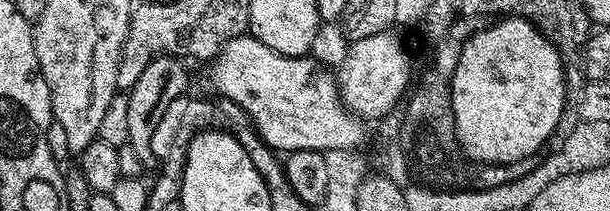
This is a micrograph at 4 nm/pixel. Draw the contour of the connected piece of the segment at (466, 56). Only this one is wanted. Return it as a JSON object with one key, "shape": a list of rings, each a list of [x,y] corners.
{"shape":[[[503,16],[479,27],[468,37],[452,78],[451,110],[455,136],[464,150],[479,165],[518,164],[533,152],[547,147],[556,122],[566,105],[566,79],[555,44],[531,20],[523,16]]]}

